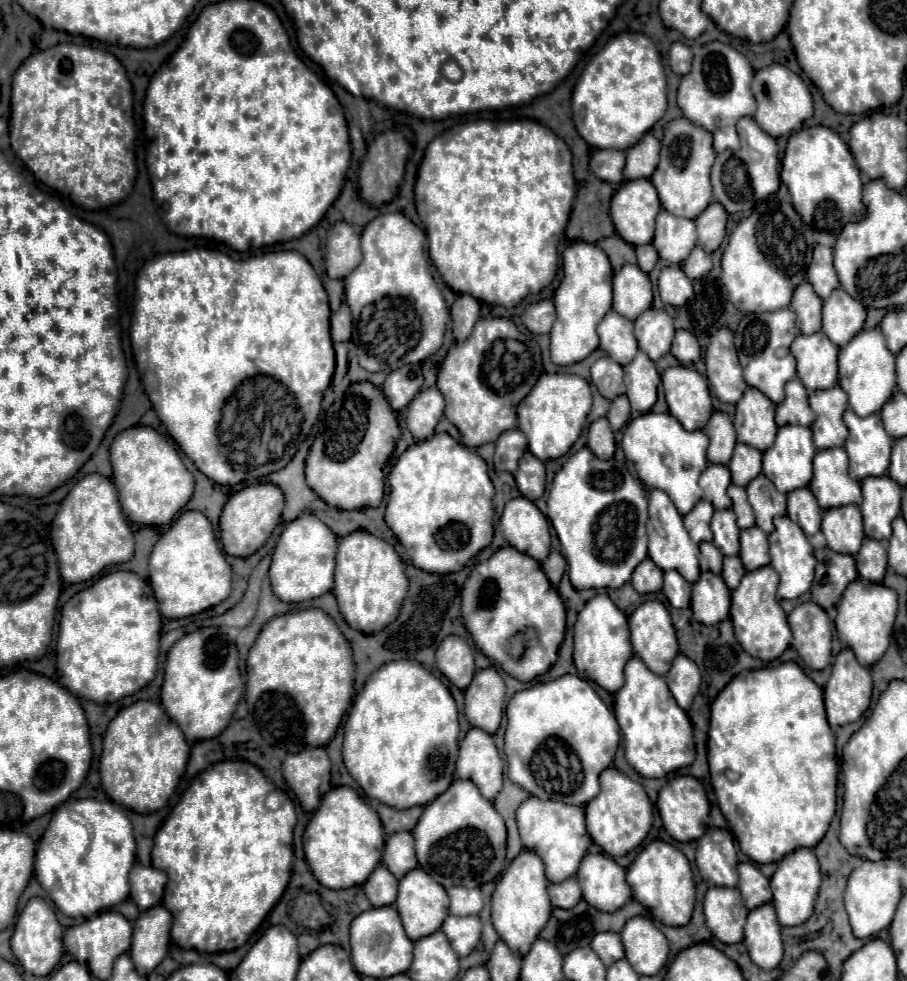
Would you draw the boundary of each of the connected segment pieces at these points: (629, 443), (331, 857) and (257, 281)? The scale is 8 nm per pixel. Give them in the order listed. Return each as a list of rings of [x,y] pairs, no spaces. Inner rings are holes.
[[[648,412],[634,418],[626,426],[622,440],[622,450],[626,458],[634,464],[638,478],[646,484],[646,490],[664,490],[672,498],[680,516],[686,516],[704,496],[698,486],[698,478],[708,468],[706,448],[708,436],[702,430],[684,430],[680,422],[676,422],[676,418],[672,418],[672,414],[668,412]]]
[[[350,786],[332,788],[320,810],[314,812],[304,832],[304,852],[314,876],[322,886],[340,890],[364,884],[368,874],[378,866],[384,852],[384,830],[382,822],[362,796]]]
[[[194,248],[186,252],[170,252],[148,262],[136,280],[136,312],[130,326],[132,350],[136,356],[136,366],[140,372],[142,386],[166,426],[168,434],[180,444],[186,456],[196,464],[196,468],[218,484],[238,484],[252,478],[268,476],[284,468],[306,440],[320,414],[320,402],[324,390],[332,382],[334,374],[334,348],[330,340],[330,306],[322,282],[316,278],[310,262],[296,252],[268,252],[262,256],[252,256],[246,260],[232,260],[226,254],[206,248]]]

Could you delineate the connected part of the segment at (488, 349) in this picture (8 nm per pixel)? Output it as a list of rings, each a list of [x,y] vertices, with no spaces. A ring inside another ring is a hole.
[[[482,318],[476,322],[474,332],[468,340],[458,342],[448,350],[440,372],[438,372],[438,388],[446,398],[446,418],[460,430],[462,442],[470,448],[478,448],[488,442],[496,442],[496,438],[504,430],[516,428],[516,408],[520,400],[534,388],[538,378],[544,374],[540,346],[526,334],[522,334],[516,324],[508,318]]]

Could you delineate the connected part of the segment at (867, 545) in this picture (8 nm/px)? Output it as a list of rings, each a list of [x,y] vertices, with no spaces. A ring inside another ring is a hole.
[[[864,538],[860,552],[854,556],[860,578],[870,582],[882,582],[886,574],[886,544],[874,538]]]

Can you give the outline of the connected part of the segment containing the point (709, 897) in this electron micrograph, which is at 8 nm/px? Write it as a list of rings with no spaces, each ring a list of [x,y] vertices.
[[[710,886],[704,898],[704,916],[706,926],[720,942],[742,942],[748,910],[742,904],[738,888]]]

